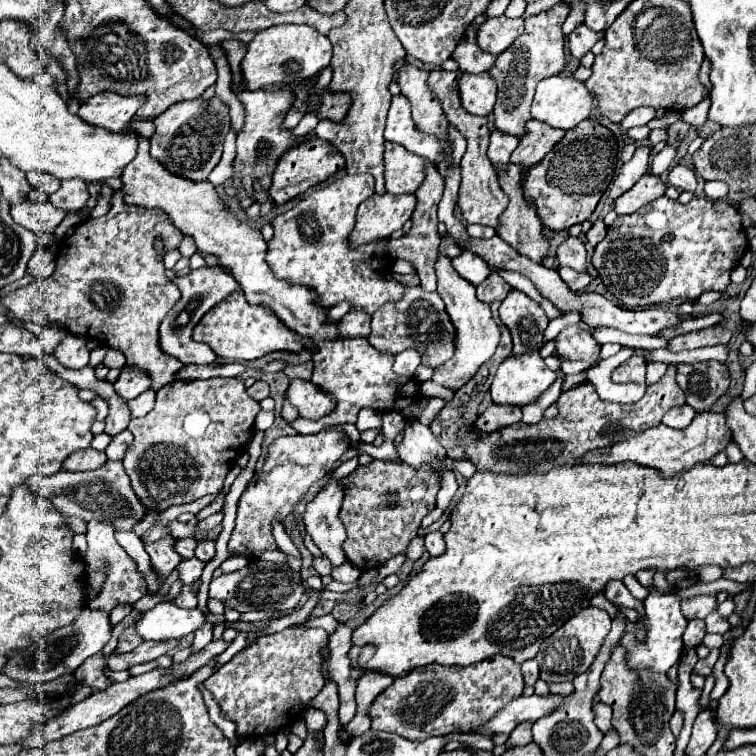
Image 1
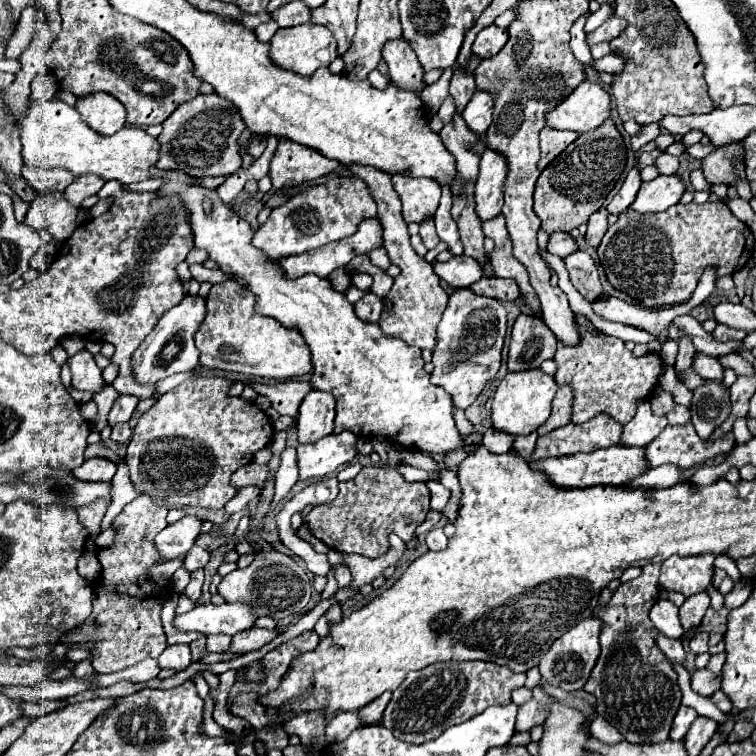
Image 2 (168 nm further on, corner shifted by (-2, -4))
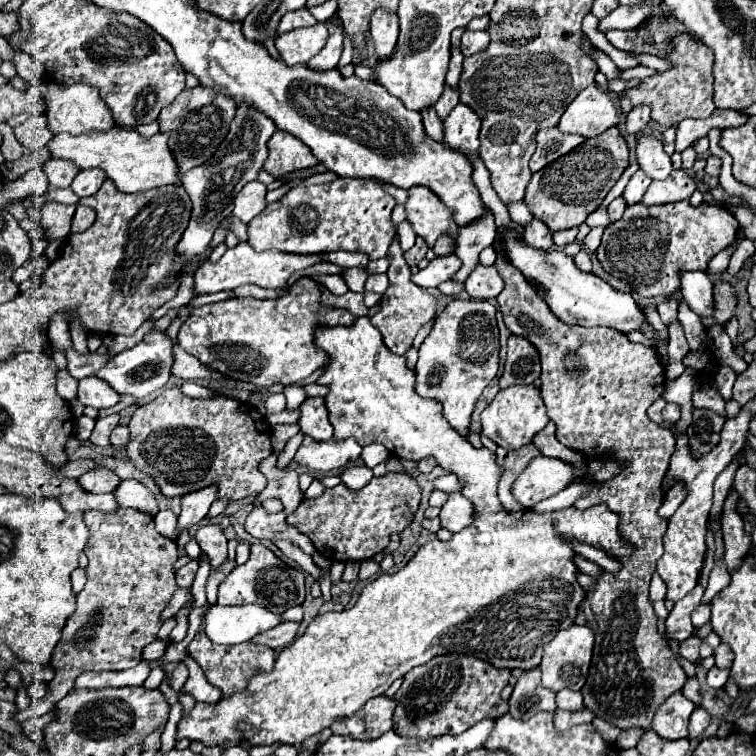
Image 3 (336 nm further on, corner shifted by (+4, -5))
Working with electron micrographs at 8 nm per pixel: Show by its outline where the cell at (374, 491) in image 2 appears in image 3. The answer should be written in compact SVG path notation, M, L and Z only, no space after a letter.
M386 474L382 478L372 478L364 488L360 490L350 490L346 484L338 484L334 488L328 488L324 492L324 496L320 498L314 498L314 500L302 500L300 506L296 508L294 514L290 514L286 518L286 522L294 528L298 528L302 534L306 534L312 544L316 546L316 550L330 562L336 562L340 558L340 552L344 552L342 556L346 560L342 562L348 562L348 560L368 560L372 558L376 552L382 552L386 550L388 542L390 542L390 536L392 534L402 534L404 528L410 526L416 510L418 510L418 504L420 504L420 488L416 484L416 480L408 474Z

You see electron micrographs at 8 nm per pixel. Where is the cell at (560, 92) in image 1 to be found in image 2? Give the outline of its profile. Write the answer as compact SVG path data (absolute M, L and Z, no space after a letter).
M584 81L564 103L548 113L546 125L552 129L566 129L586 133L600 127L610 117L610 95L598 85Z

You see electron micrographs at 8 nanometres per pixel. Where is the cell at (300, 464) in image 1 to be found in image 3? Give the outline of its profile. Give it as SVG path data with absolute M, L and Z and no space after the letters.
M304 436L300 448L296 450L294 460L300 466L306 466L308 470L330 472L354 462L360 456L360 452L362 452L362 446L354 442L354 438L316 442Z

